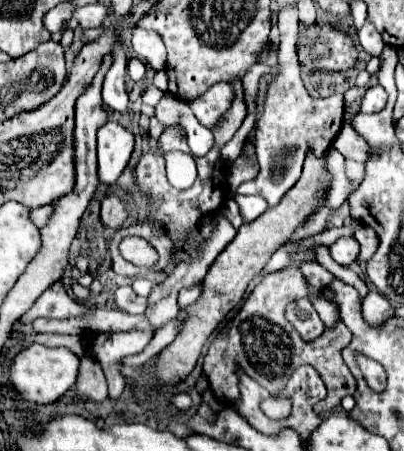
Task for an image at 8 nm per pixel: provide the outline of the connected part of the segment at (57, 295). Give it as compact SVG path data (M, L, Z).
M56 281L52 287L48 287L35 304L21 317L23 324L31 324L38 317L48 317L48 319L68 319L86 313L88 309L80 303L76 303L66 289L62 287L60 281Z

